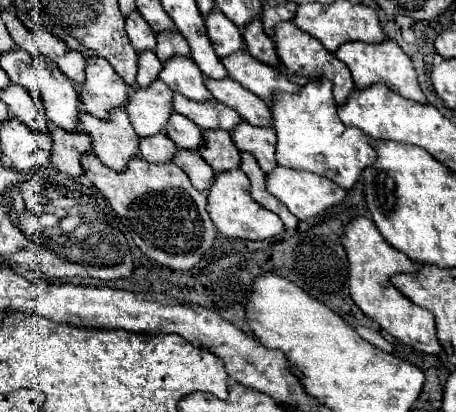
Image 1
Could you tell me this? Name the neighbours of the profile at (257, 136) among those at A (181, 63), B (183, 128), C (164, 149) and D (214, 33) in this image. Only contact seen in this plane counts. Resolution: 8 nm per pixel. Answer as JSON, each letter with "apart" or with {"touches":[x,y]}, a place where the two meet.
{"A":"apart","B":"apart","C":"apart","D":"apart"}

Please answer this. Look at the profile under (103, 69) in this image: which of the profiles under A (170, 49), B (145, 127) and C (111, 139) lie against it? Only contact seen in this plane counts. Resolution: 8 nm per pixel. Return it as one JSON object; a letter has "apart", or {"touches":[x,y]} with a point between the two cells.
{"A":"apart","B":{"touches":[128,97]},"C":{"touches":[100,117]}}

